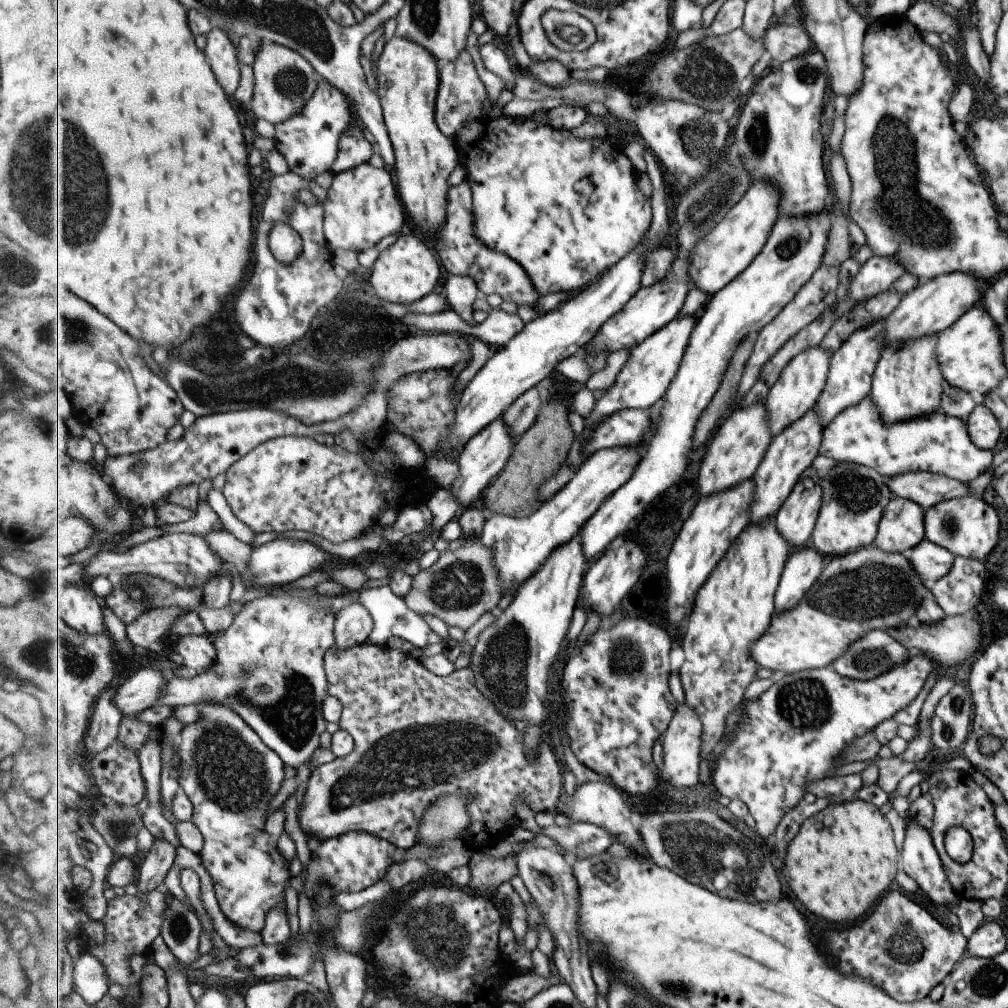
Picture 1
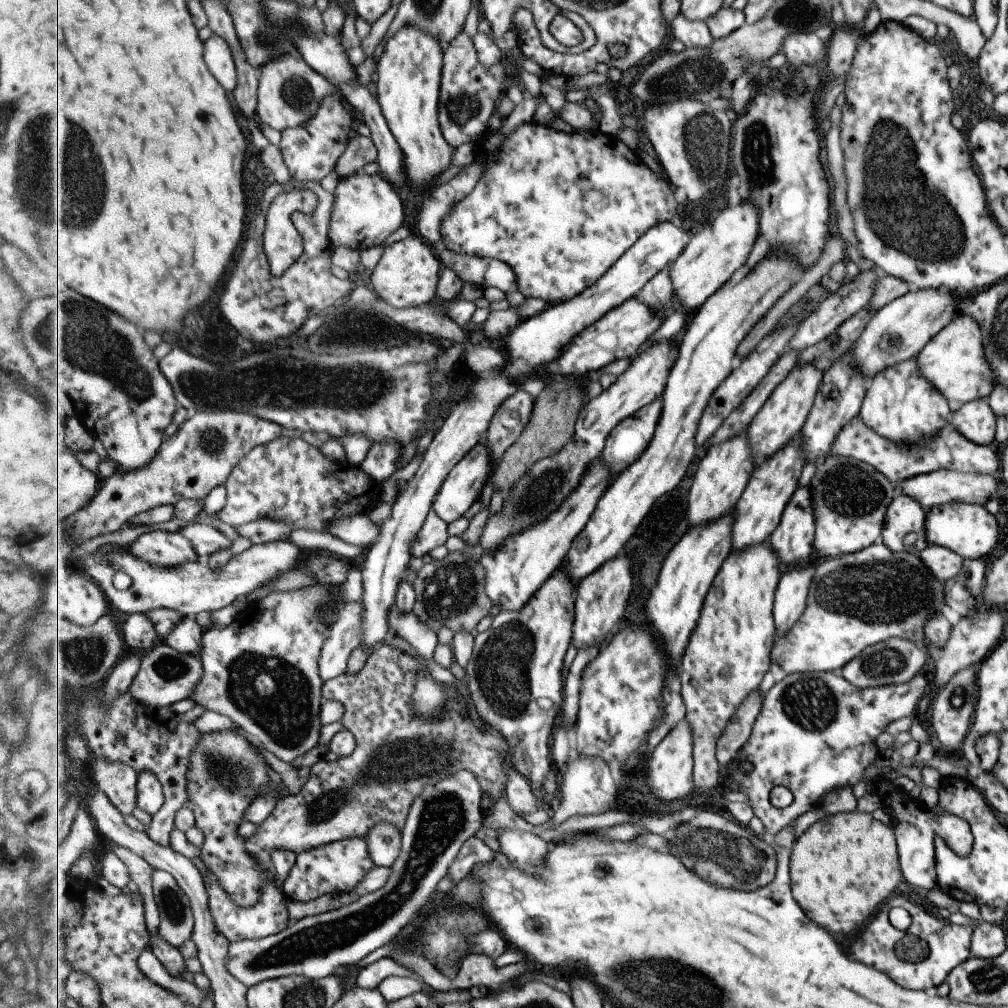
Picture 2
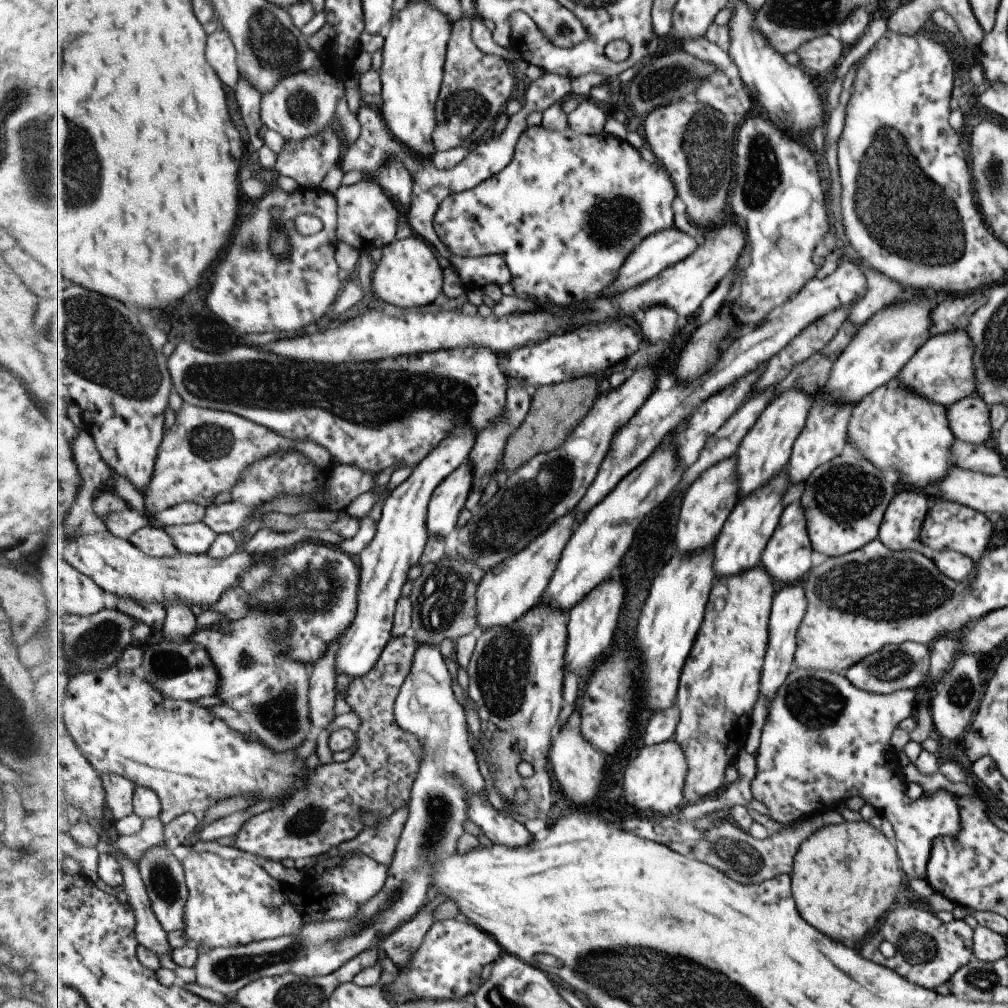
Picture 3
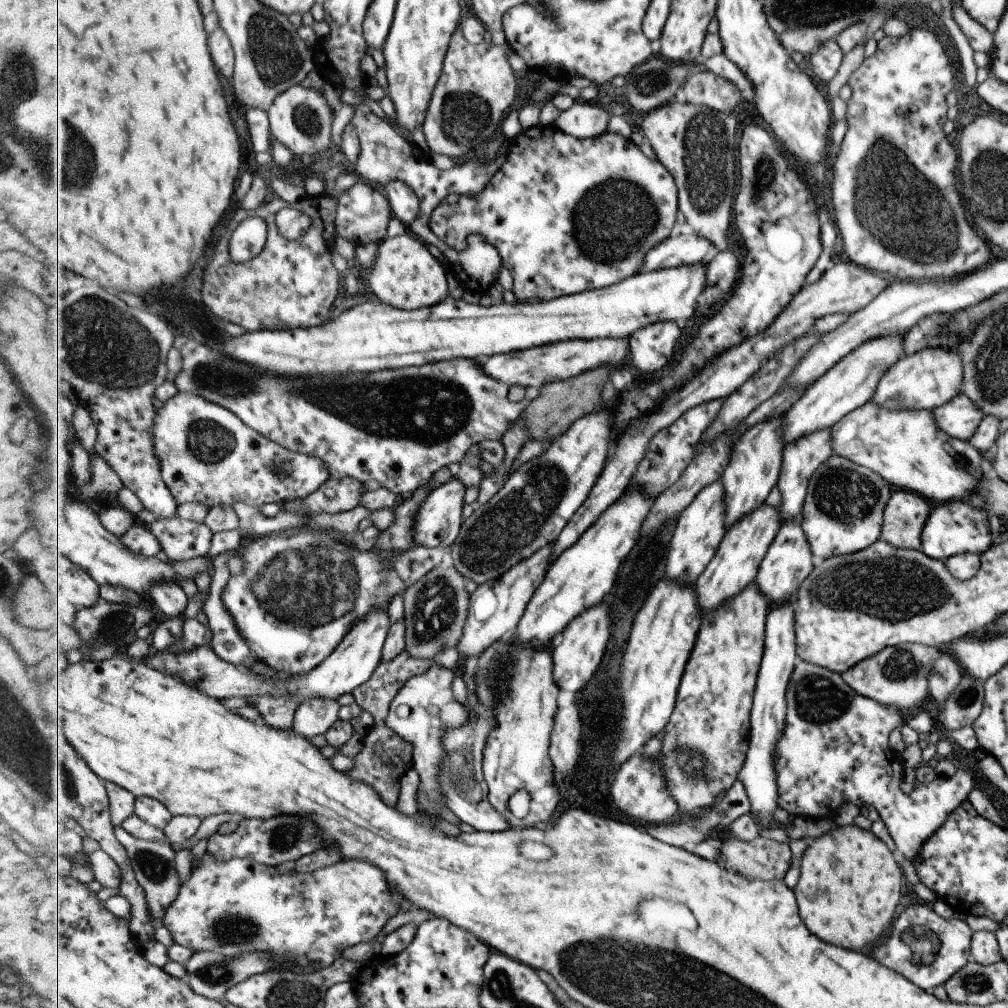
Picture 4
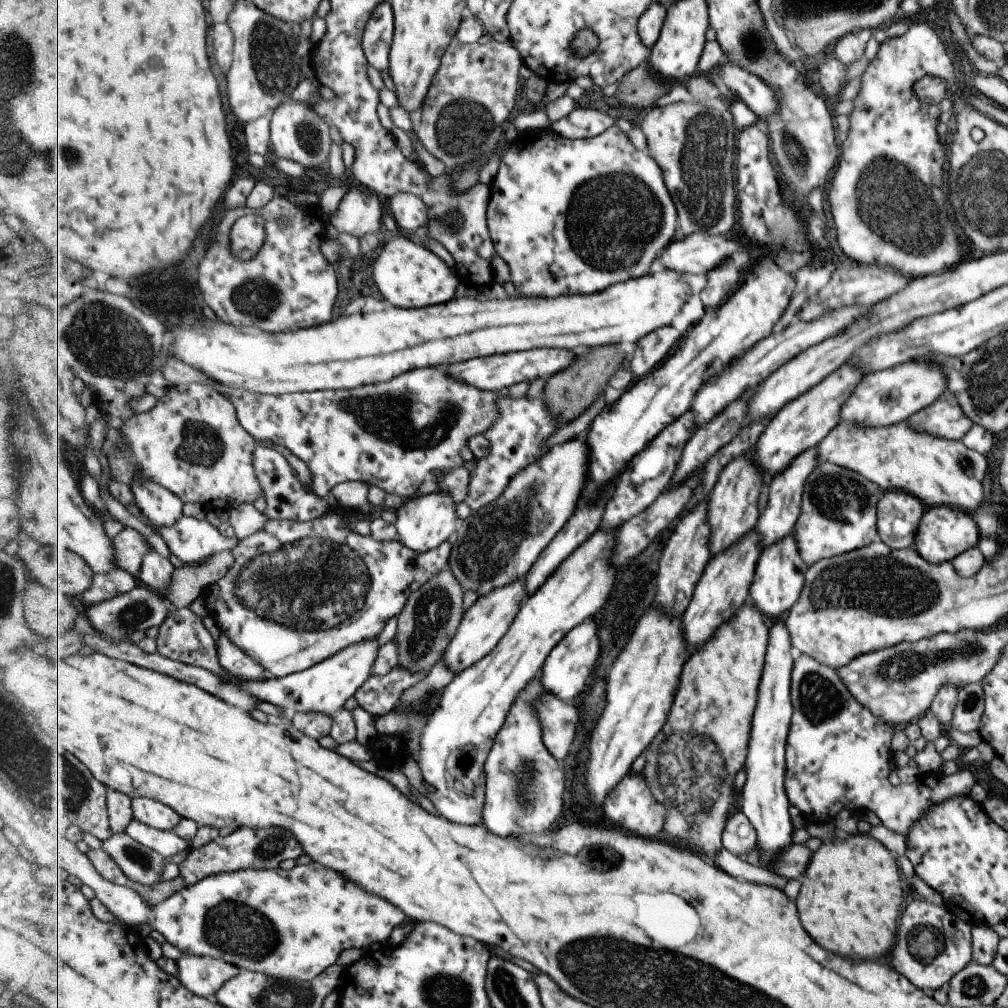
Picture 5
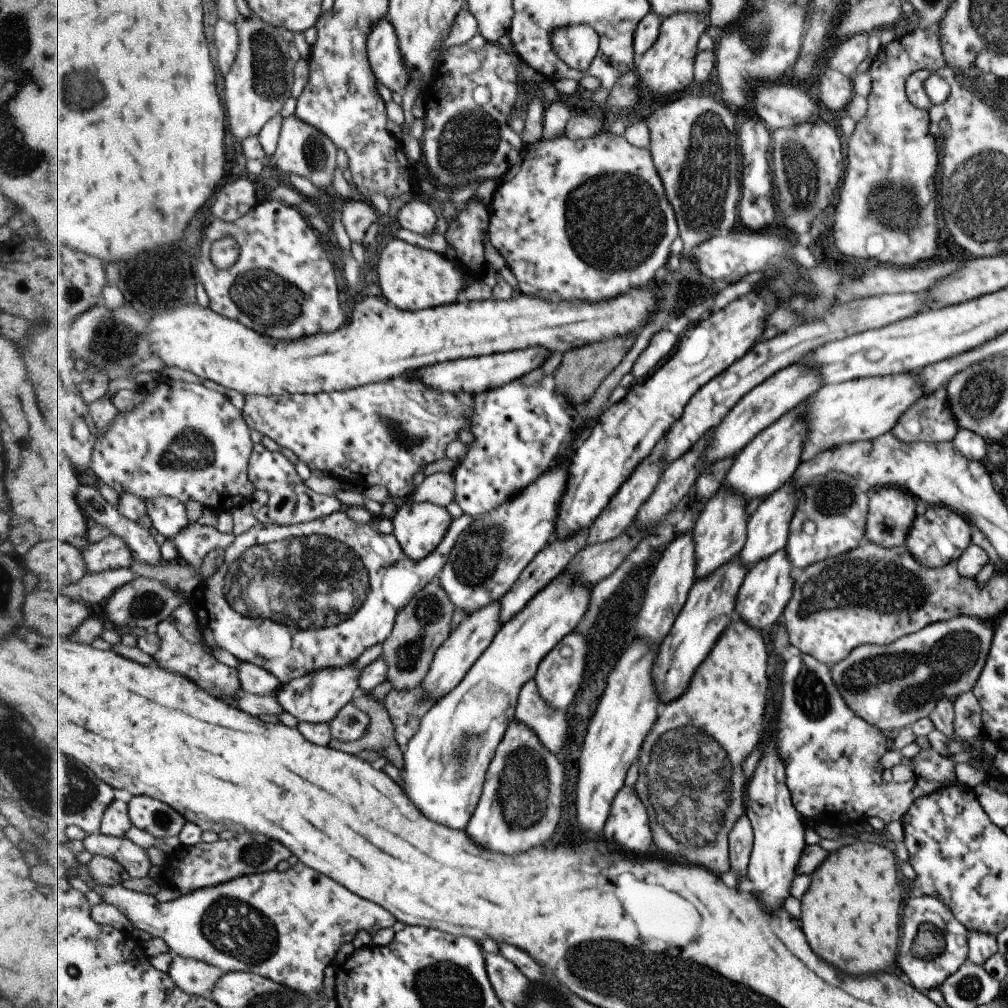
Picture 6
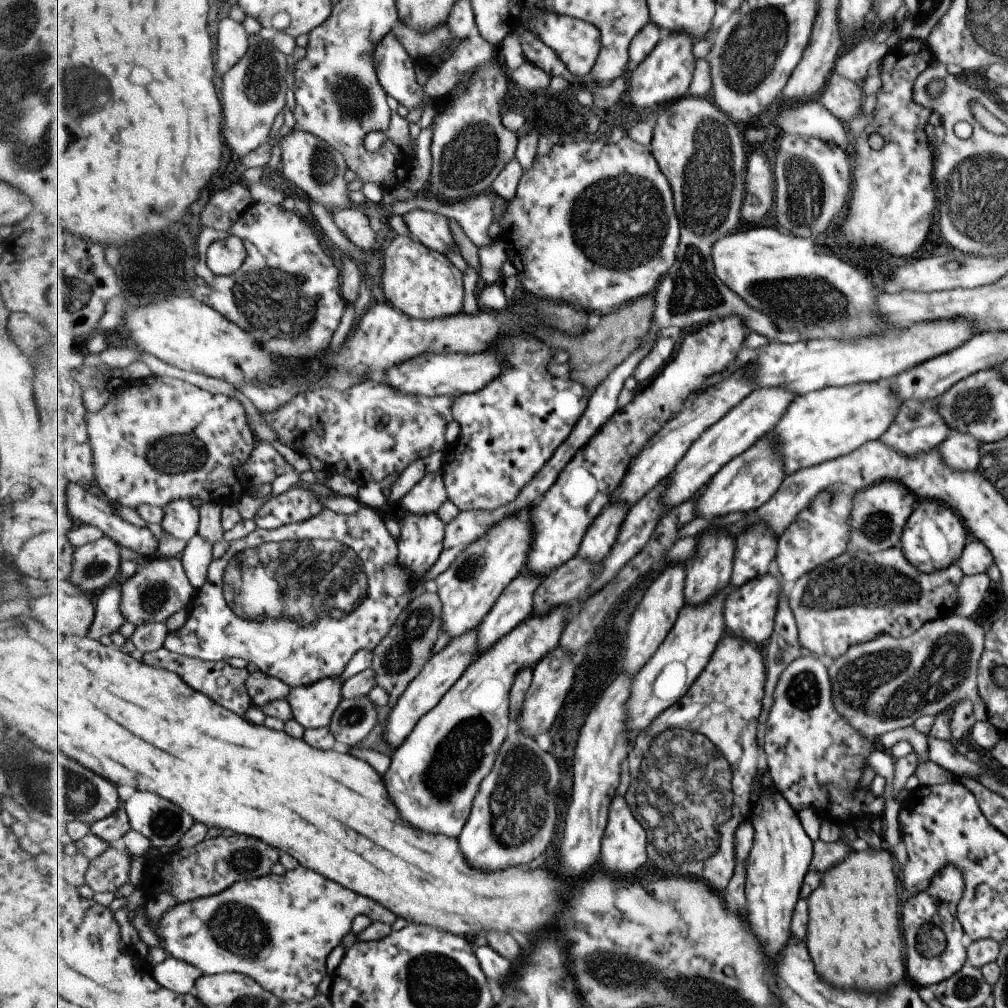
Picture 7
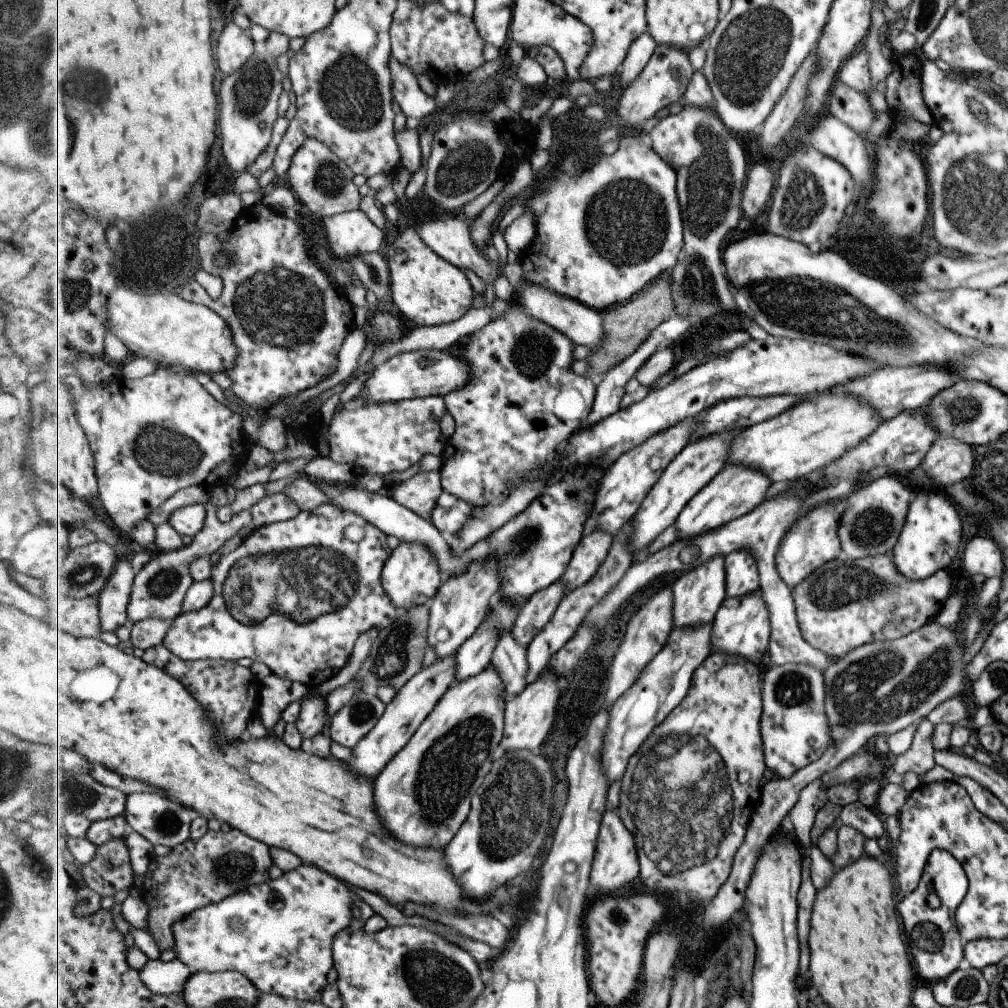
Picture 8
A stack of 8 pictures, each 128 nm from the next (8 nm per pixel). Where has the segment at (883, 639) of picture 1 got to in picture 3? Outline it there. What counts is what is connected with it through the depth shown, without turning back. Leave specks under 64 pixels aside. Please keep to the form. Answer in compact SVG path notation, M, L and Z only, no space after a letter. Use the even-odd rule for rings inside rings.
M905 641L898 645L886 644L877 652L858 660L842 675L847 677L847 680L855 688L878 695L886 695L899 689L914 690L919 686L926 685L928 657L929 647L913 641Z

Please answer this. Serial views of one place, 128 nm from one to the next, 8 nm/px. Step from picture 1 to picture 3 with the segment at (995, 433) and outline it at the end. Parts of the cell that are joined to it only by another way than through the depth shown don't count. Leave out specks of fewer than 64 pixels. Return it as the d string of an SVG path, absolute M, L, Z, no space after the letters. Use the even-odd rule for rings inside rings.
M977 394L950 404L946 407L946 417L955 439L974 445L990 443L992 428L988 409Z

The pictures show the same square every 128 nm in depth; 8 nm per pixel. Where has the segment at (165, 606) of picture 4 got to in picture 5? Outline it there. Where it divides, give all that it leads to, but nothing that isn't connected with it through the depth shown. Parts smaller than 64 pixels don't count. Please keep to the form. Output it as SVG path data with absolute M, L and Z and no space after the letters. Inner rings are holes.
M151 549L142 562L138 578L143 585L167 597L170 592L168 584L175 570L167 558L163 558L157 550Z

